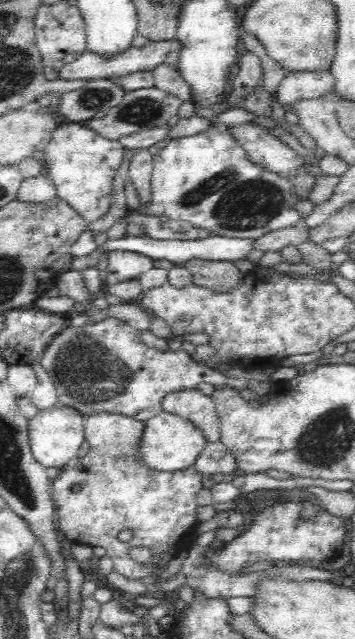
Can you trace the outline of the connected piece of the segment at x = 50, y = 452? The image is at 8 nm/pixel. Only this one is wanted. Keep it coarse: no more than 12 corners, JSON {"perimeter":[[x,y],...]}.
{"perimeter":[[57,403],[28,421],[39,465],[62,468],[84,441],[83,418]]}

